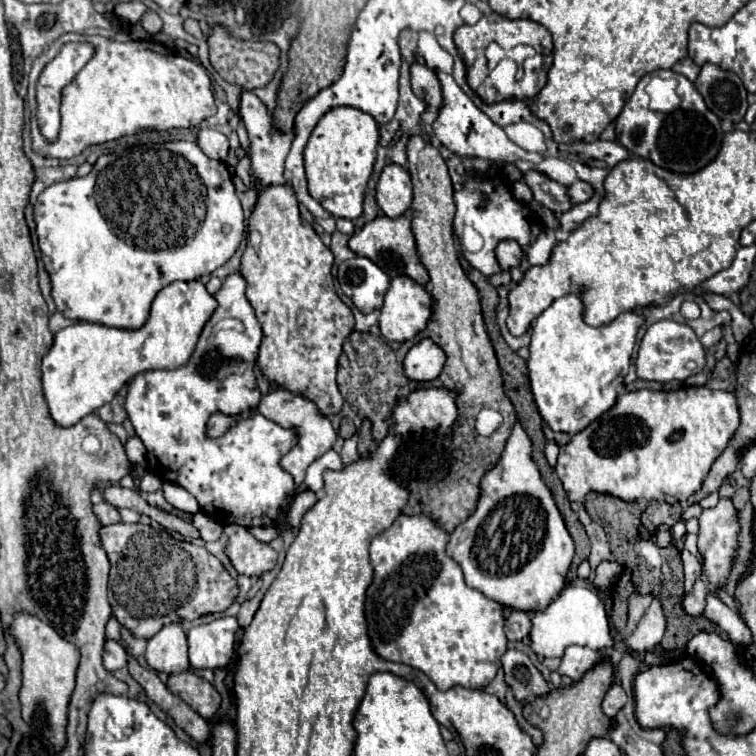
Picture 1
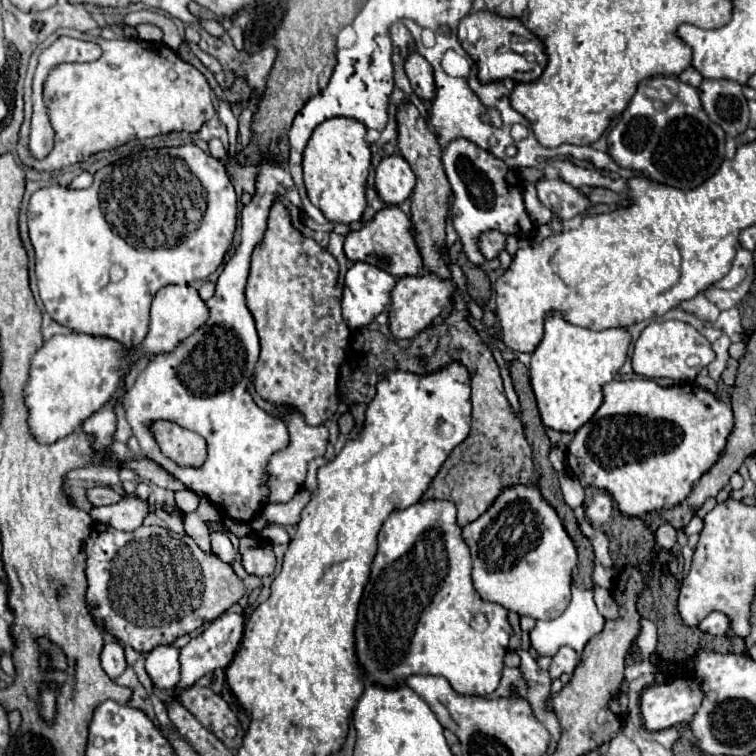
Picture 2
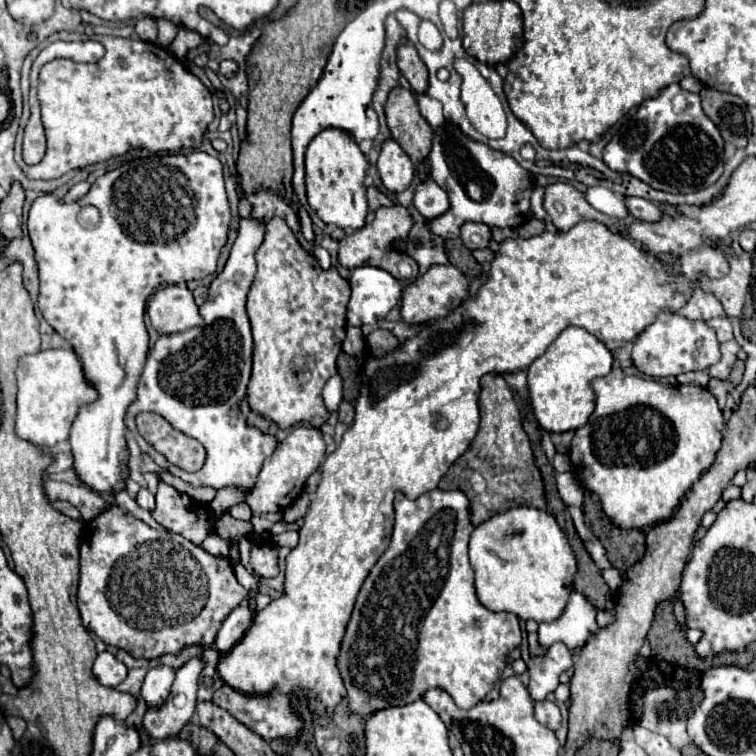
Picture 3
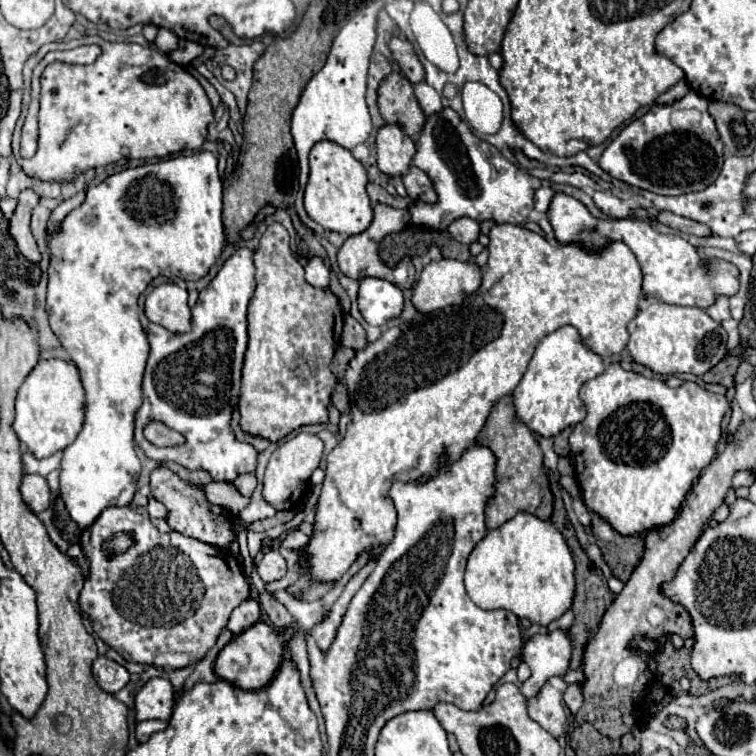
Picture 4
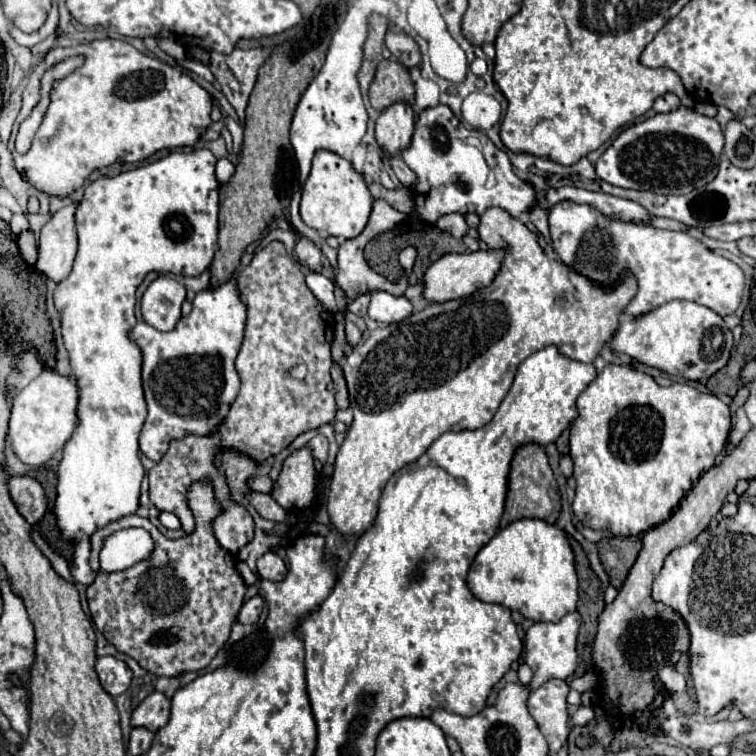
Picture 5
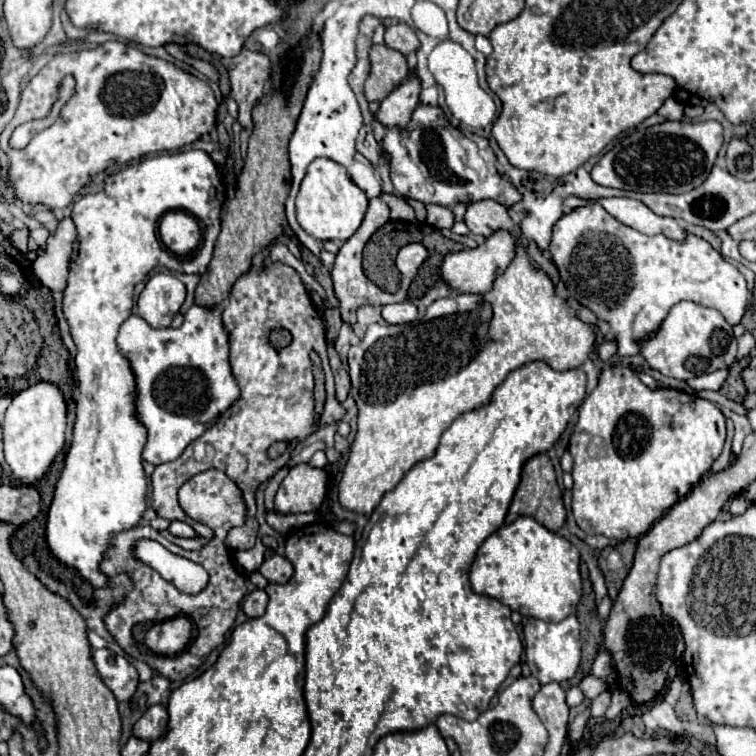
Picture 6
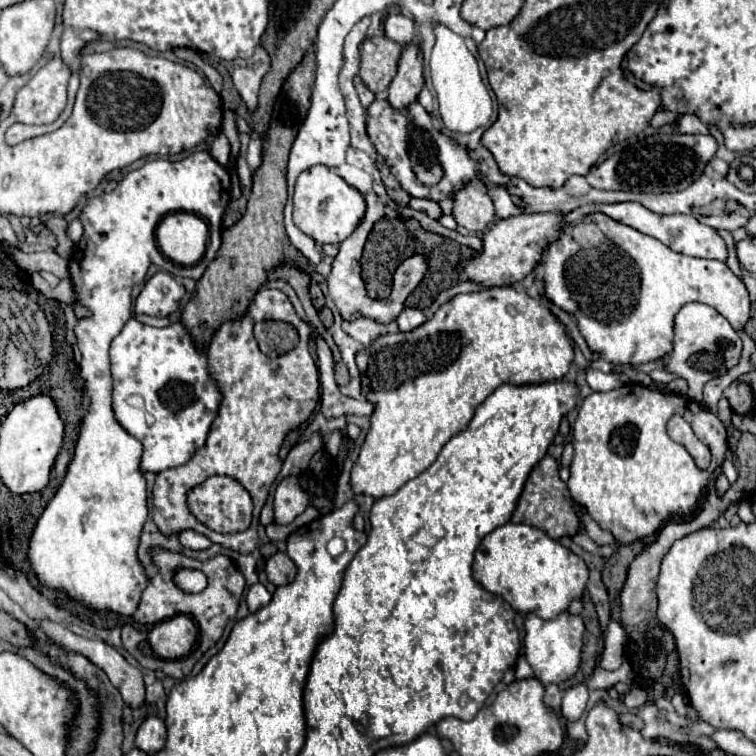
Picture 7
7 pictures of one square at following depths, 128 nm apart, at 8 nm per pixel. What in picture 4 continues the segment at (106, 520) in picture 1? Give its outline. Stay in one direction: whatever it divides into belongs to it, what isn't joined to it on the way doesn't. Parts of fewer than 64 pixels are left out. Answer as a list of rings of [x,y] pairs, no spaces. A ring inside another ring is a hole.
[[[154,470],[152,472],[152,496],[166,506],[166,510],[168,510],[166,522],[172,530],[176,530],[184,536],[196,538],[200,542],[218,546],[218,548],[224,548],[228,542],[232,542],[236,538],[232,532],[232,522],[230,522],[230,518],[226,518],[228,512],[220,506],[210,504],[204,498],[204,492],[200,492],[192,484],[180,480],[170,470]]]

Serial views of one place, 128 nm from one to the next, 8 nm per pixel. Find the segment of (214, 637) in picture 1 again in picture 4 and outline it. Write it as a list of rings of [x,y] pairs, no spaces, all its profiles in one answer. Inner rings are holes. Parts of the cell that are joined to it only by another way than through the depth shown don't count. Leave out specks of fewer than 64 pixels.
[[[246,600],[242,602],[230,616],[228,620],[228,630],[238,636],[240,632],[244,632],[246,628],[250,628],[252,624],[256,624],[260,620],[260,606],[256,600]],[[144,720],[144,722],[138,722],[136,738],[138,738],[138,742],[146,742],[154,732],[160,732],[164,728],[168,728],[166,720]]]

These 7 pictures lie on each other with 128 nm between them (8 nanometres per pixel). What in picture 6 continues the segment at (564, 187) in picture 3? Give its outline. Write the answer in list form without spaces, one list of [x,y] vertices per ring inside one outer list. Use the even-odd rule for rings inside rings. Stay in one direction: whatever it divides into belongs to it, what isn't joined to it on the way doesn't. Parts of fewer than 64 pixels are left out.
[[[602,206],[572,210],[572,214],[560,218],[552,230],[550,254],[572,296],[590,308],[598,320],[610,324],[606,340],[618,340],[620,356],[638,354],[638,342],[650,336],[680,300],[714,308],[728,324],[738,324],[746,312],[748,288],[744,276],[704,238],[688,234],[684,242],[678,242],[664,234],[646,236],[620,224],[614,216],[606,216]],[[576,212],[590,212],[592,226],[562,224],[580,218]]]

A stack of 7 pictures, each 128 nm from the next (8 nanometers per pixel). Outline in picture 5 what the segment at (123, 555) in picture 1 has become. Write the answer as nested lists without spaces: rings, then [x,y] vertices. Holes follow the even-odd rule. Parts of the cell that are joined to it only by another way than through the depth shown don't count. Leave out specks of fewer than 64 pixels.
[[[196,482],[190,488],[188,507],[194,514],[196,530],[192,534],[176,538],[176,540],[162,536],[156,530],[156,526],[150,524],[148,518],[140,518],[138,514],[114,520],[112,524],[108,524],[92,534],[90,568],[94,572],[98,572],[96,582],[86,588],[86,600],[90,606],[92,620],[94,620],[96,628],[104,634],[104,638],[116,646],[118,652],[134,658],[144,670],[154,672],[158,676],[180,676],[182,672],[206,668],[210,664],[210,660],[216,656],[216,652],[228,640],[230,628],[236,622],[238,610],[244,604],[244,596],[246,596],[246,584],[244,584],[240,572],[236,570],[234,554],[224,550],[212,534],[210,522],[220,514],[220,506],[216,504],[208,482]],[[128,526],[140,526],[150,532],[150,536],[154,540],[152,556],[148,556],[148,560],[142,560],[140,564],[134,564],[132,568],[126,568],[120,572],[110,572],[110,574],[100,572],[98,570],[98,552],[104,544],[106,528],[128,528]]]

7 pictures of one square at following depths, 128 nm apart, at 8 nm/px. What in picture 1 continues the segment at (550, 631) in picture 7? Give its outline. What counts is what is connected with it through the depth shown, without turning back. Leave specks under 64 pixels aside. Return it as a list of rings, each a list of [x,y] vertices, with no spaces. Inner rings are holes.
[[[570,646],[564,656],[558,672],[562,676],[570,676],[574,682],[580,680],[588,670],[592,670],[596,664],[600,664],[604,658],[600,652],[592,648],[580,648],[580,646]]]

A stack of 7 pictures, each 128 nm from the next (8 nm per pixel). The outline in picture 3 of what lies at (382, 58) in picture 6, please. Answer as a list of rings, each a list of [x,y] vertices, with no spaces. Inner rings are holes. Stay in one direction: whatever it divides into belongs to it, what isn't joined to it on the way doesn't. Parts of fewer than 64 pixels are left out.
[[[402,86],[394,88],[386,102],[386,118],[392,138],[402,146],[402,150],[414,162],[418,178],[420,180],[430,178],[426,158],[432,148],[434,132],[428,126],[428,122],[422,118],[414,94],[410,90],[404,90]]]

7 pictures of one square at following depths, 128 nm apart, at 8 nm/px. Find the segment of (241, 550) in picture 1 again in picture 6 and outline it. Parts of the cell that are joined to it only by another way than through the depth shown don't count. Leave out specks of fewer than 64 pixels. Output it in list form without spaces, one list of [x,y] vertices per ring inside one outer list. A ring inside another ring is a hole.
[[[278,554],[266,558],[266,560],[262,562],[262,566],[260,566],[260,574],[262,574],[268,582],[276,582],[276,584],[286,584],[286,582],[290,580],[292,572],[294,572],[292,564],[290,564],[284,556],[278,556]]]

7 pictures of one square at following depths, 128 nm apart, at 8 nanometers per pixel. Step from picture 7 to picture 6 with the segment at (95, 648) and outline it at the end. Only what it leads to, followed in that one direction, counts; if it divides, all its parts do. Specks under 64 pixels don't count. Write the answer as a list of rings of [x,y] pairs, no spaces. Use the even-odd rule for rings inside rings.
[[[94,650],[94,662],[102,682],[114,692],[116,700],[130,700],[138,686],[136,668],[112,650]]]

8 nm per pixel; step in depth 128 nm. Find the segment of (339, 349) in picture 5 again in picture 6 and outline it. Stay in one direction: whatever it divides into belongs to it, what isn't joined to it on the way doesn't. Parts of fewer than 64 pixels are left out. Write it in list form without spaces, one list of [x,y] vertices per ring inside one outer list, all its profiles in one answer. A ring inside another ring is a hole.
[[[338,308],[326,310],[326,312],[324,312],[324,320],[326,320],[326,336],[328,336],[328,342],[334,344],[334,340],[338,338],[338,330],[340,330],[340,326],[342,326],[340,310],[338,310]]]

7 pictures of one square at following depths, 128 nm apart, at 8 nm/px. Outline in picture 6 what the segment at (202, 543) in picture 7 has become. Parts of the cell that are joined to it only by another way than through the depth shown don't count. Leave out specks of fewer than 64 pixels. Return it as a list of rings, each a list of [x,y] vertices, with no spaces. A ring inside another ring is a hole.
[[[172,520],[168,530],[170,530],[170,534],[174,534],[174,536],[184,536],[184,538],[196,536],[196,532],[194,532],[186,522],[180,522],[180,520]]]

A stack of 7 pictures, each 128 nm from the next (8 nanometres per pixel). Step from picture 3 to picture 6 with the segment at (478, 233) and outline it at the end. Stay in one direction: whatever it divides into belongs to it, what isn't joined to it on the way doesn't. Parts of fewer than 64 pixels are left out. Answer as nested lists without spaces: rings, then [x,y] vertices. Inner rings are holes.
[[[428,204],[428,224],[432,224],[434,228],[452,228],[454,226],[454,214],[450,208],[444,206],[436,206],[436,204]]]

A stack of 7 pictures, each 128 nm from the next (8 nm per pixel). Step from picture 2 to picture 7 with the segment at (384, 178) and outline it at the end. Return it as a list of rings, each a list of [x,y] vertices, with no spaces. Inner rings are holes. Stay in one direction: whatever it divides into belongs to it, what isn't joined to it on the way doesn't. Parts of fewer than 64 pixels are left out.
[[[410,44],[404,48],[398,64],[398,74],[388,88],[388,104],[394,110],[406,110],[424,88],[422,54],[420,48]]]

